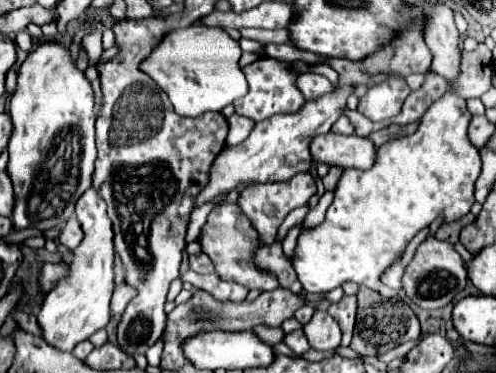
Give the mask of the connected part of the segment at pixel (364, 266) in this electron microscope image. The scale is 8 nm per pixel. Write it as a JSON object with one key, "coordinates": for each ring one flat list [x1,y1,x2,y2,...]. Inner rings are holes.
{"coordinates":[[446,93,424,113,416,133,378,147,372,169,344,171,324,223,314,229,304,229,294,249,292,265,306,293,328,293,344,281,354,281,380,291,384,297,399,294,400,290,382,284,379,278,382,271,440,213,446,221,456,221,474,203,480,153,466,135,470,119,466,101,454,93]]}

